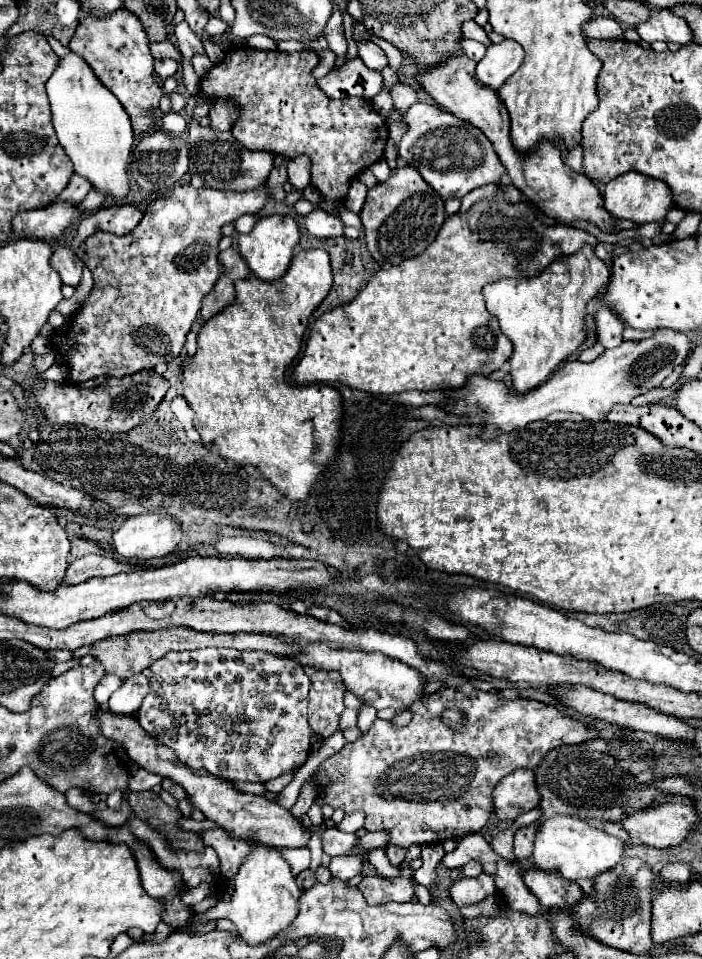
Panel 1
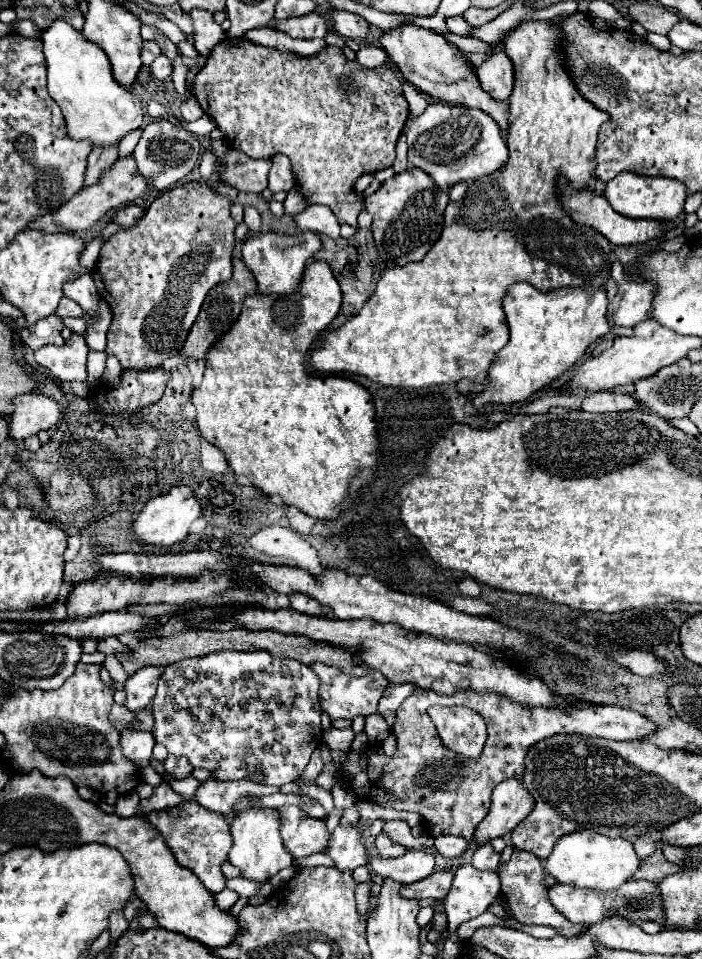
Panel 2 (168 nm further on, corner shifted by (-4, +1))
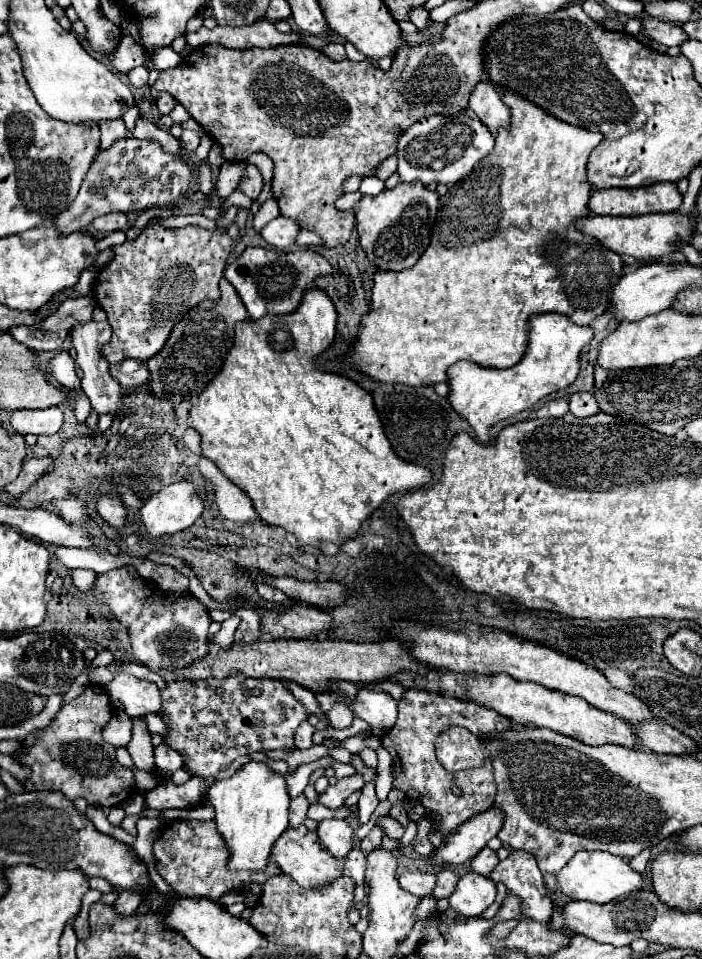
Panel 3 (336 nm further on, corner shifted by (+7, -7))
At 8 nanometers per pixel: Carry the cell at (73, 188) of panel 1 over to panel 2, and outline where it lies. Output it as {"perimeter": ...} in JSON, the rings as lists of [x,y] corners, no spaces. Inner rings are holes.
{"perimeter":[[[118,143],[106,147],[96,147],[88,157],[88,169],[86,169],[86,185],[94,185],[102,171],[108,169],[118,159]]]}

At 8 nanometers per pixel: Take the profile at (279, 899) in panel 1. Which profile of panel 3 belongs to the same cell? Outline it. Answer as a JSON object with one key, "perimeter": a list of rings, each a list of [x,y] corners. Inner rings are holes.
{"perimeter":[[[247,763],[233,777],[217,781],[207,791],[207,801],[215,809],[215,825],[229,849],[227,869],[231,871],[263,871],[269,865],[275,839],[289,827],[289,795],[285,779],[263,763]]]}

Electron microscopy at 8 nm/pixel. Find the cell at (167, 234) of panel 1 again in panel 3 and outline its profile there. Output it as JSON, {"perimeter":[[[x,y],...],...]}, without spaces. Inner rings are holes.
{"perimeter":[[[153,217],[137,239],[111,247],[113,259],[97,271],[97,277],[91,289],[95,303],[107,313],[107,321],[113,329],[111,341],[105,343],[101,349],[107,363],[115,365],[125,359],[149,361],[155,353],[159,353],[159,349],[163,349],[171,329],[181,321],[181,317],[189,309],[193,309],[203,299],[217,299],[219,279],[223,277],[223,269],[227,265],[231,245],[233,245],[233,239],[225,235],[225,231],[221,229],[209,231],[195,225],[189,225],[183,229],[171,229],[171,227],[163,227],[159,217]]]}

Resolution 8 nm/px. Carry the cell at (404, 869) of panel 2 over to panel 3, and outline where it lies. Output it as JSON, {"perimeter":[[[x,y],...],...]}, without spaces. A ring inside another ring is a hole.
{"perimeter":[[[405,871],[399,875],[399,883],[405,891],[419,895],[419,897],[427,897],[431,895],[431,889],[435,887],[437,877],[431,873],[419,873],[419,871]]]}

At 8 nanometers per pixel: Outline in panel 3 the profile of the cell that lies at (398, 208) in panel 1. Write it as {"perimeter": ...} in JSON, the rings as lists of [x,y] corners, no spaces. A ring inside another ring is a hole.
{"perimeter":[[[397,183],[395,189],[383,189],[379,195],[361,197],[355,207],[359,243],[369,261],[381,271],[403,271],[415,265],[427,249],[435,223],[439,195],[421,183]]]}

